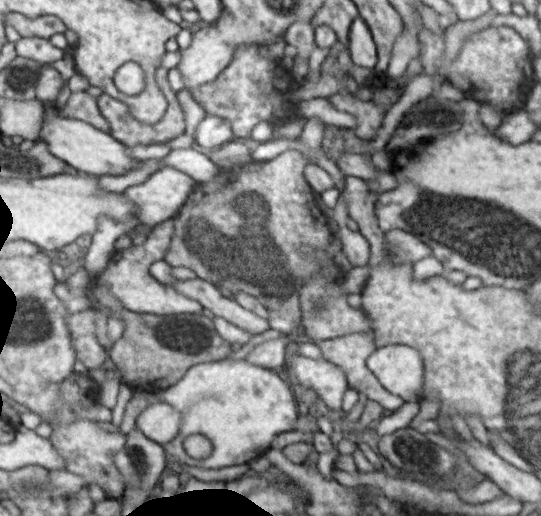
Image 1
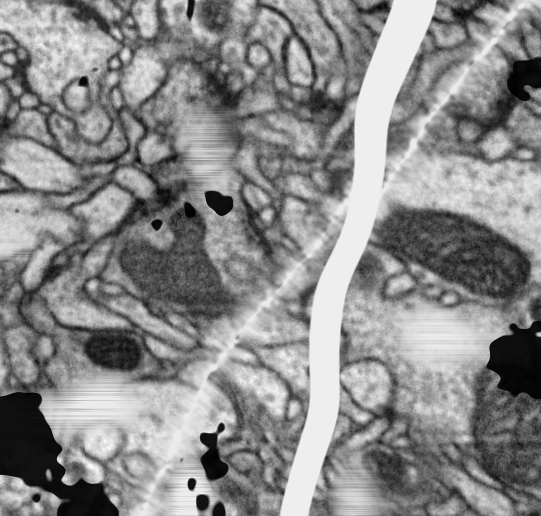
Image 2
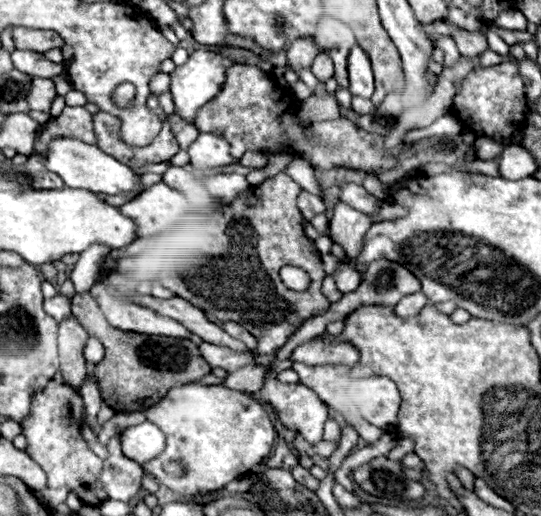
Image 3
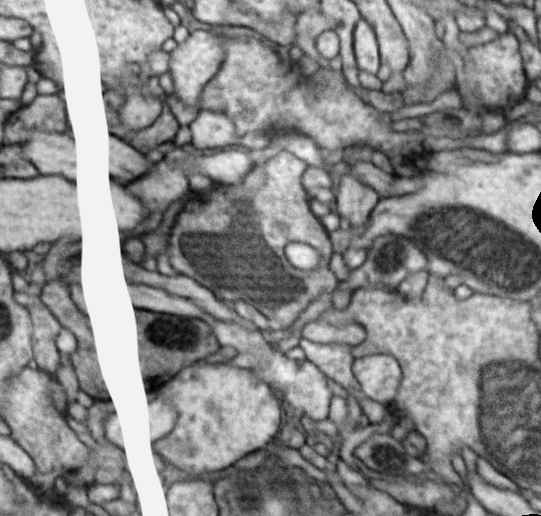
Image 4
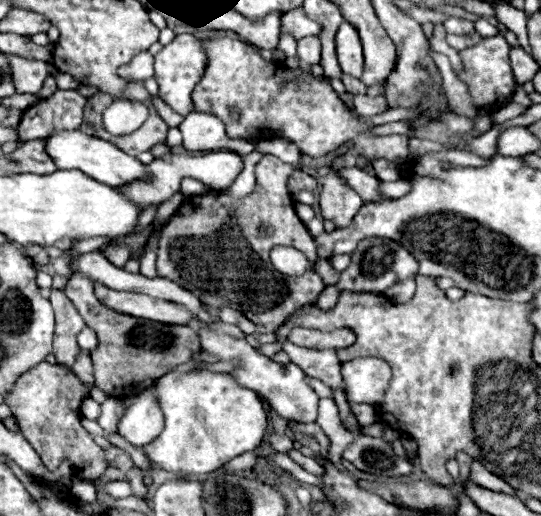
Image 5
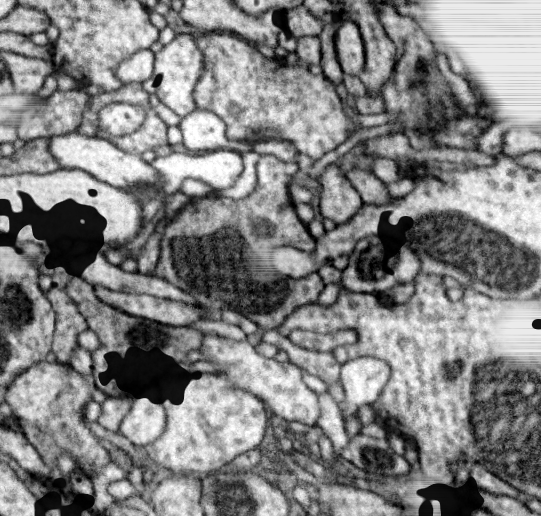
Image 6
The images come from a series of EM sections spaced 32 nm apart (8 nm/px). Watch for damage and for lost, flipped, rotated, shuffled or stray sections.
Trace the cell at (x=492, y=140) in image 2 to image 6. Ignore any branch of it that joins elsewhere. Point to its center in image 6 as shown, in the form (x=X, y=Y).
(x=518, y=141)

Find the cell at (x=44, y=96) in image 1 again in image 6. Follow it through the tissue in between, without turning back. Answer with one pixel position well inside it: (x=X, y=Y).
(x=28, y=76)

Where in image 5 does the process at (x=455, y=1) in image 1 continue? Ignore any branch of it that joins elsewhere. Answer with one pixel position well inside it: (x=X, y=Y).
(x=457, y=26)

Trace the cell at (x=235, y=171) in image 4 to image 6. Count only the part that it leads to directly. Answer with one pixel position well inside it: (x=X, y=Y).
(x=221, y=168)

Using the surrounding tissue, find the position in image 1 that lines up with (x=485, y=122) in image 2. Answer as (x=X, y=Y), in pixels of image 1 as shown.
(x=507, y=105)

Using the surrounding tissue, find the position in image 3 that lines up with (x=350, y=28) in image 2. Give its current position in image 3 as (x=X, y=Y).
(x=411, y=41)

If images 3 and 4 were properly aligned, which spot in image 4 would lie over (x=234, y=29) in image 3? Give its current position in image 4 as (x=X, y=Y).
(x=236, y=7)

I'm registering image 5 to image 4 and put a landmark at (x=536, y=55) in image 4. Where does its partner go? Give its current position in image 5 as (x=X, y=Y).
(x=525, y=58)

